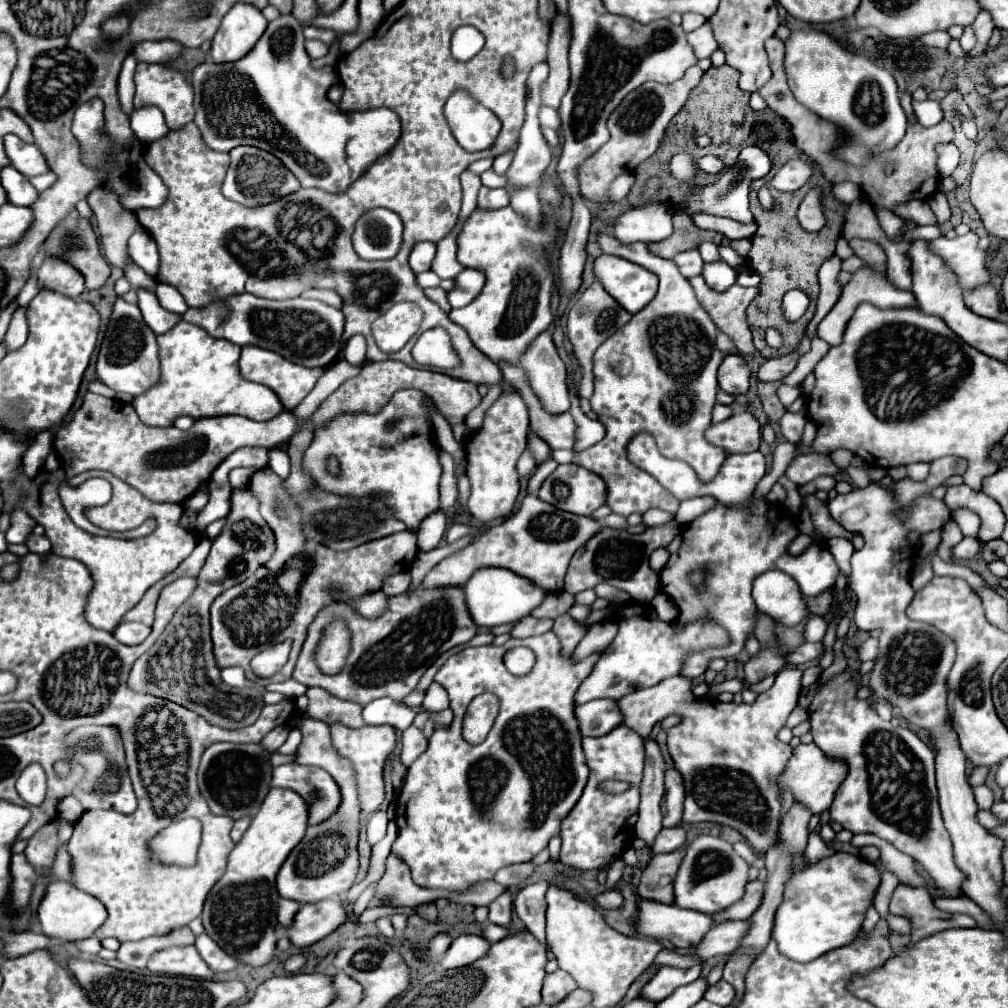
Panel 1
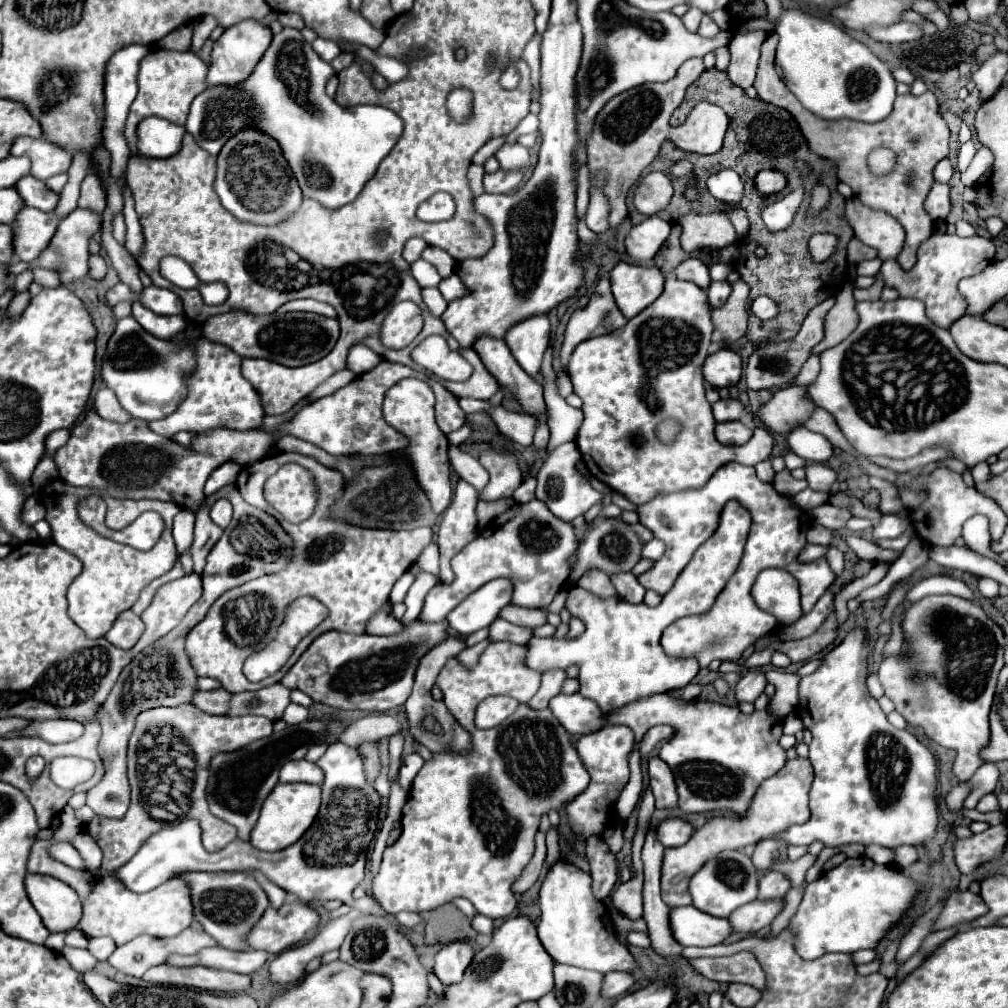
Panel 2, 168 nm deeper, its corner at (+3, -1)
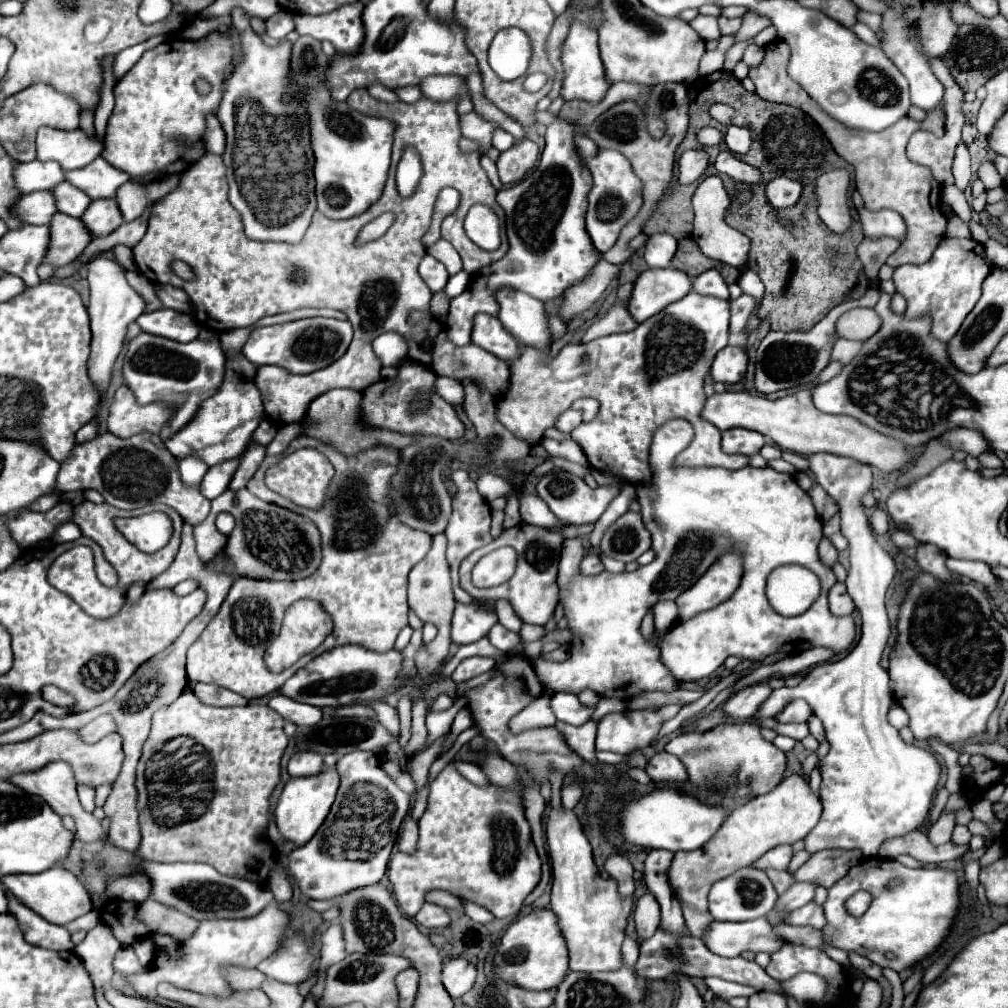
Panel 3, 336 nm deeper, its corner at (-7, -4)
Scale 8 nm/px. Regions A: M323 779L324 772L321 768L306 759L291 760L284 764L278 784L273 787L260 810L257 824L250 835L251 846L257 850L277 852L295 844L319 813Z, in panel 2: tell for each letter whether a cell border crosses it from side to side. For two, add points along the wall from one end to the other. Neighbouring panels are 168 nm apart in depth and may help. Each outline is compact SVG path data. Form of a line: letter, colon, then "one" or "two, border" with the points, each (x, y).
A: two, border (278, 782), (306, 781), (321, 785)

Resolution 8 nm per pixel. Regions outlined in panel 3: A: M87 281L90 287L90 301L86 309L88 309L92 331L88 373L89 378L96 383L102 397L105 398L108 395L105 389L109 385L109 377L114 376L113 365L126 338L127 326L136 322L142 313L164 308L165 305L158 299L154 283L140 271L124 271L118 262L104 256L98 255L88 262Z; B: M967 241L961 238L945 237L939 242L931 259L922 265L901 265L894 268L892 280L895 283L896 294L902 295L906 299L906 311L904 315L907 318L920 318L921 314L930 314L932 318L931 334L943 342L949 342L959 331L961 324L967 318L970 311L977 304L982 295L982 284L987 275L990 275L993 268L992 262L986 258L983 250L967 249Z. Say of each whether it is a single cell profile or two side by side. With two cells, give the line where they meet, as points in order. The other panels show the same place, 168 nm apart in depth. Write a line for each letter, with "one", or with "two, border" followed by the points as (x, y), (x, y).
A: two, border (124, 271), (124, 279), (144, 300), (146, 311)
B: one

